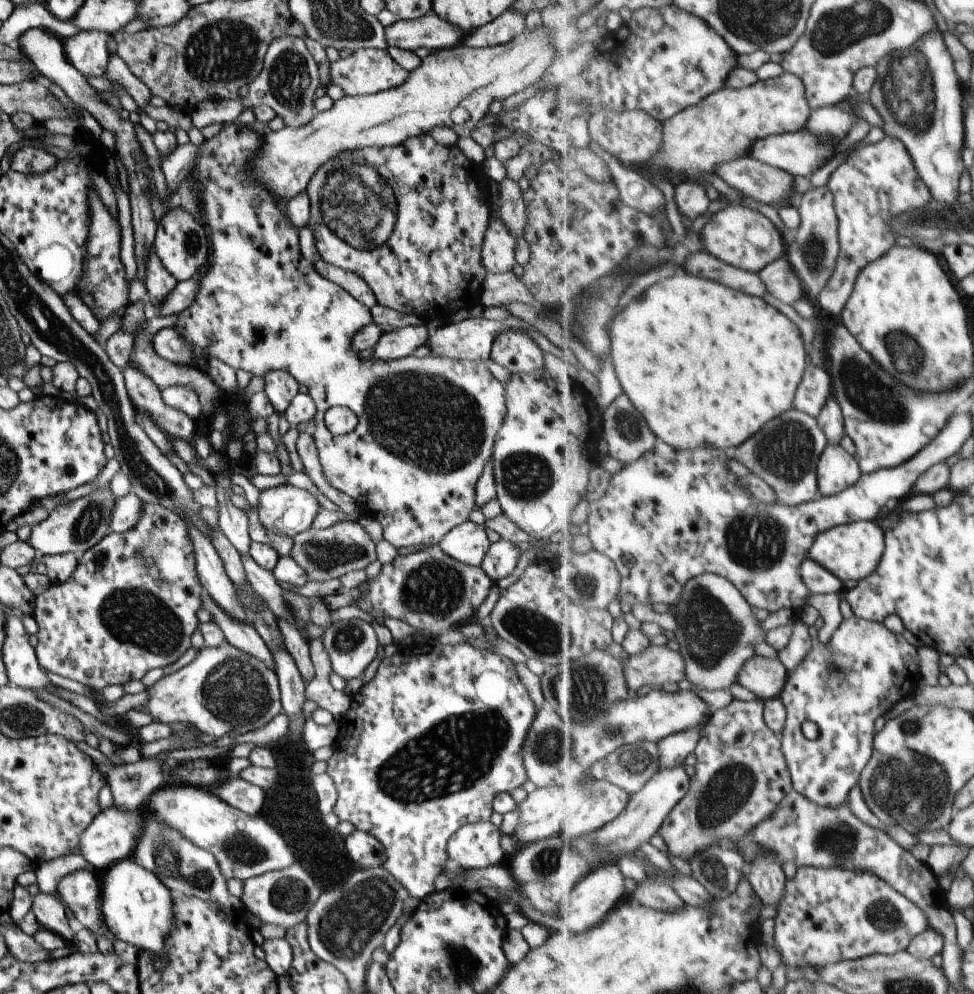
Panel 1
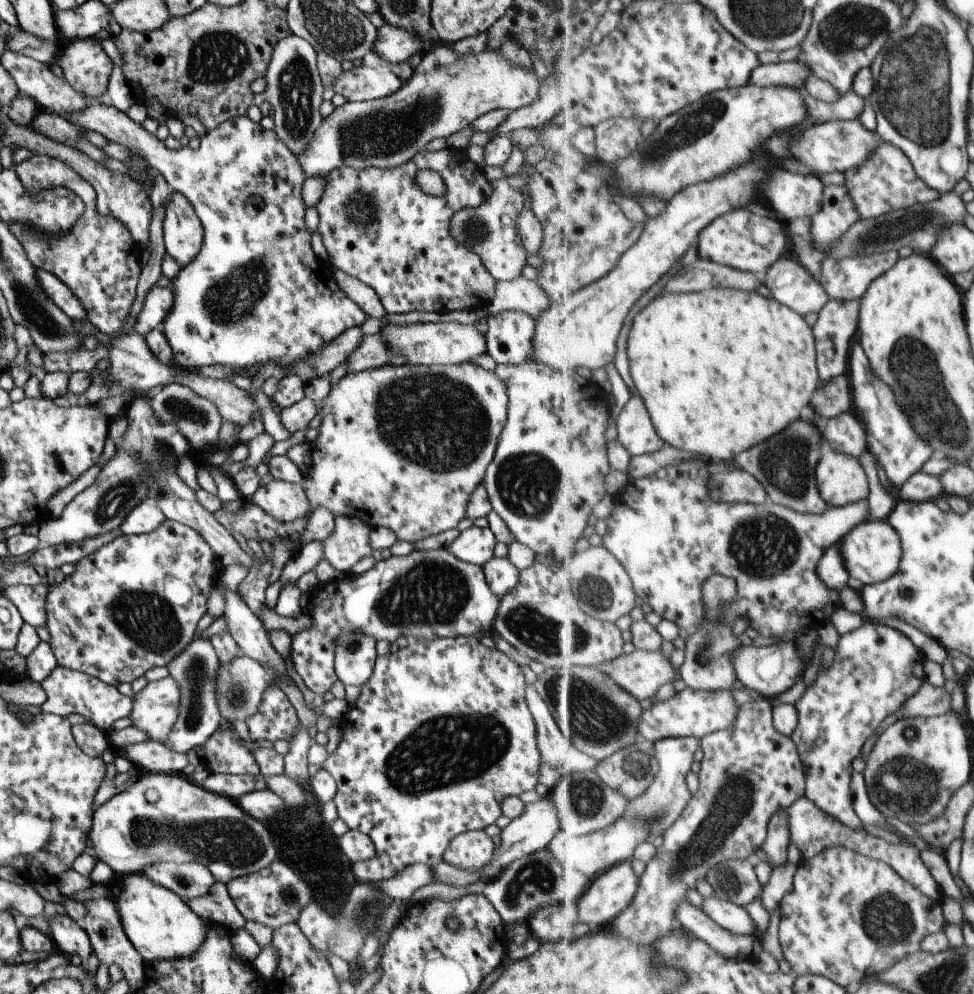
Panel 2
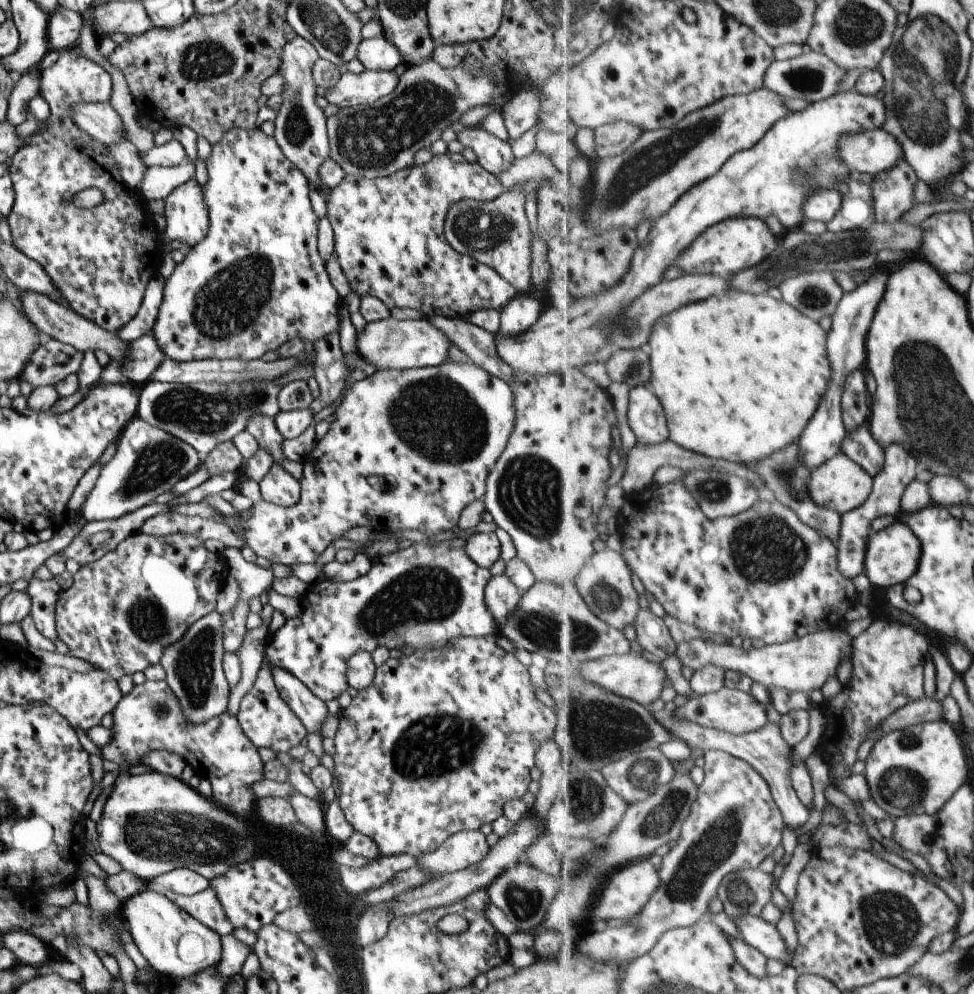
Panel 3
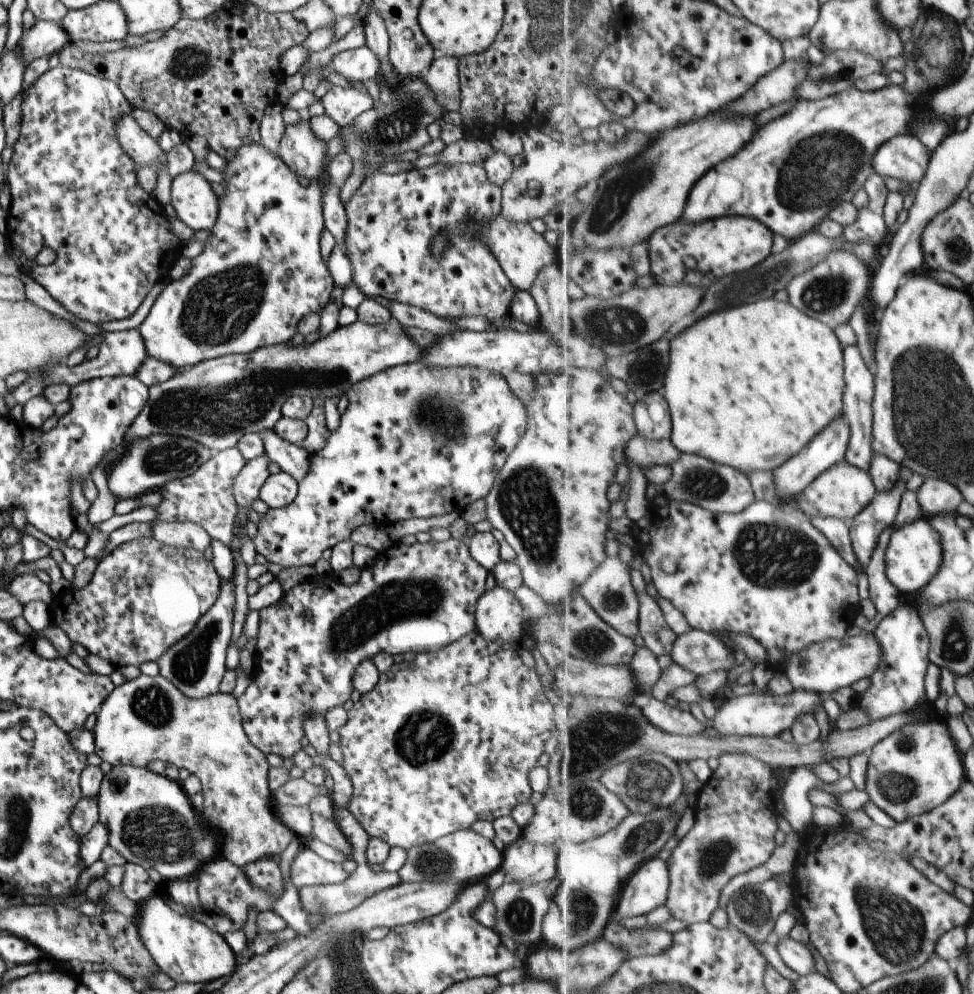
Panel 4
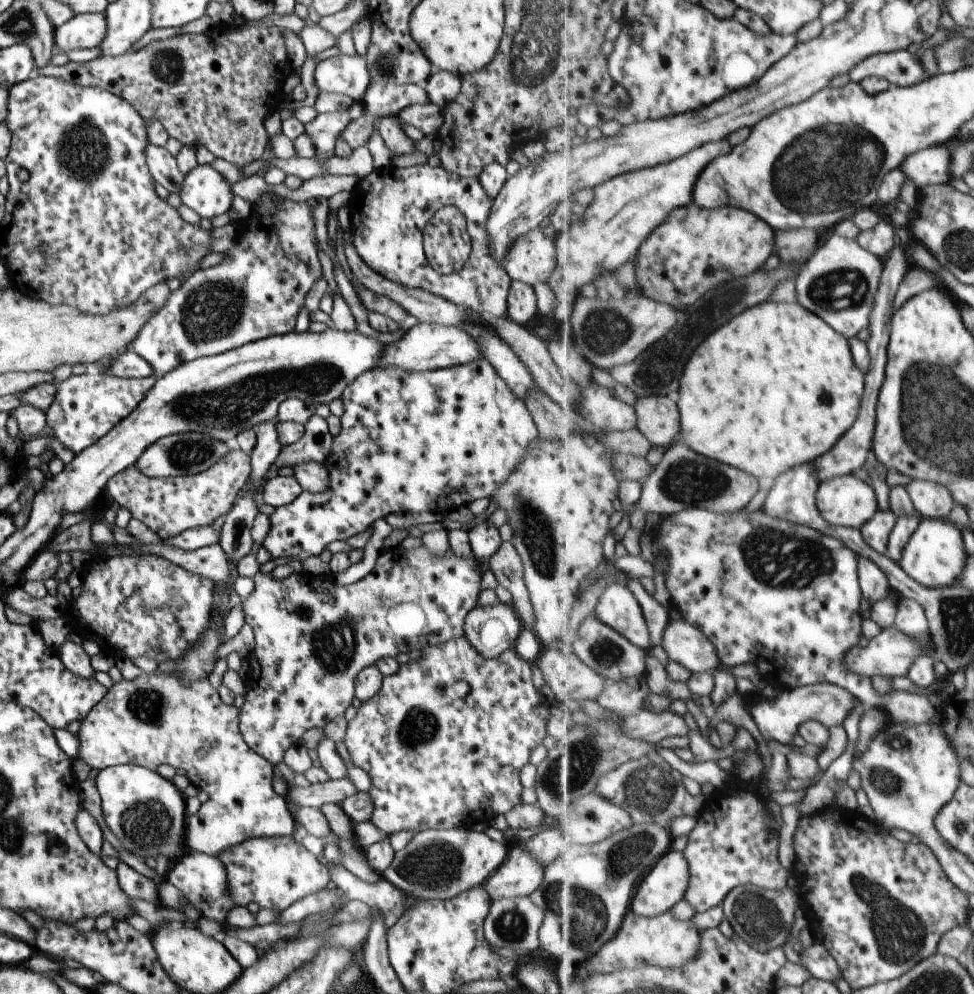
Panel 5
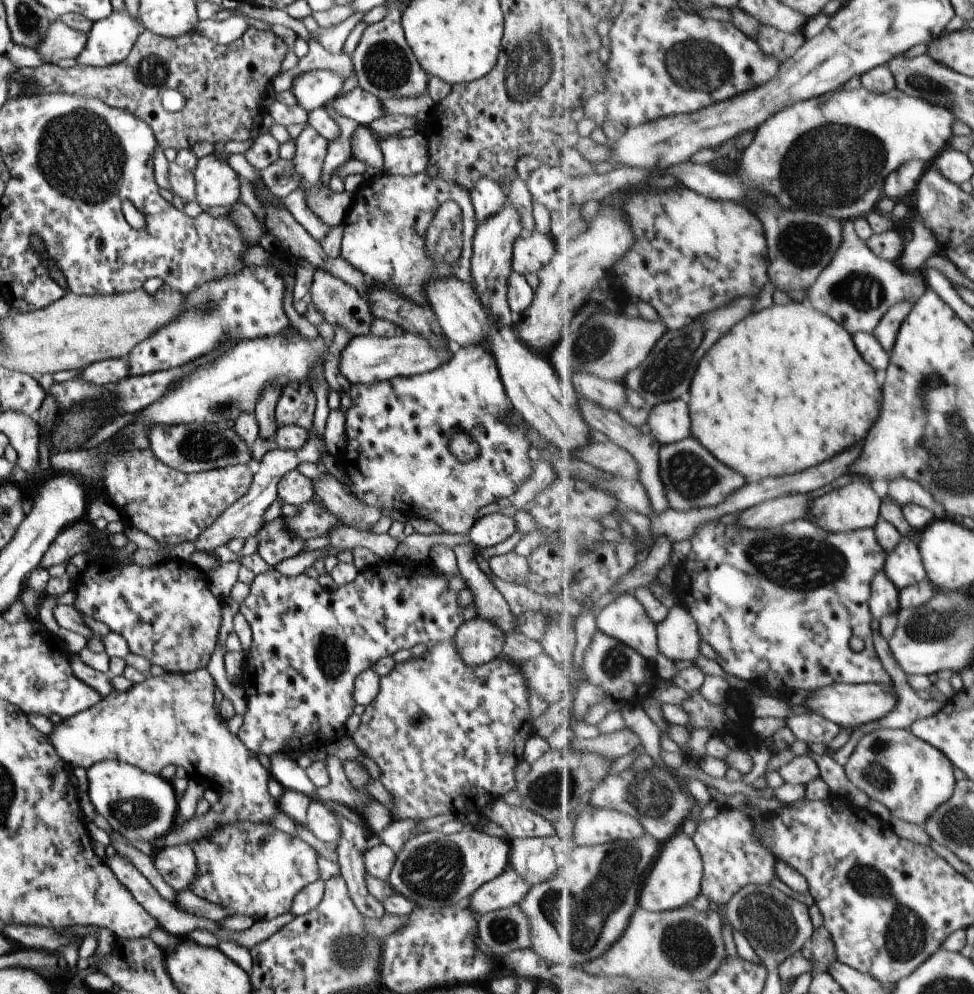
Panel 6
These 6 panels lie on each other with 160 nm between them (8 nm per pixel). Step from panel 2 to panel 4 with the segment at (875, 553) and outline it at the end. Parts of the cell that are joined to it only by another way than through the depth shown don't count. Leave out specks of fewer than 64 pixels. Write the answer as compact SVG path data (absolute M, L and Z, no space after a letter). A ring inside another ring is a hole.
M924 517L903 528L894 531L889 548L887 549L887 570L889 578L895 583L895 586L902 592L917 594L939 574L944 565L944 538L941 533L931 524L929 517Z

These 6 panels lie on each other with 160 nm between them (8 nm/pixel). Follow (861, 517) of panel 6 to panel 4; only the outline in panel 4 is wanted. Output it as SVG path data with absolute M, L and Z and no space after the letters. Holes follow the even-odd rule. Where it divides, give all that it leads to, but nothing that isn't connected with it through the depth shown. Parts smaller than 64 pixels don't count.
M844 460L826 470L817 480L814 480L801 494L793 506L799 507L810 518L818 516L833 517L852 522L876 498L878 493L876 483L869 472L861 470Z

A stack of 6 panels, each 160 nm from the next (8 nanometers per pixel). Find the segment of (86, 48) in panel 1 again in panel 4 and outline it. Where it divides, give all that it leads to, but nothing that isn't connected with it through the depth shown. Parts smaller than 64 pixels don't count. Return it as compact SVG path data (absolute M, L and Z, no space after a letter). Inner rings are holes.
M61 65L57 68L48 68L22 92L18 137L11 147L12 153L9 162L6 163L6 181L10 203L6 210L6 232L3 234L5 240L14 244L15 248L25 257L25 260L32 263L31 273L28 276L39 286L42 286L55 302L59 302L75 318L96 325L101 324L101 322L111 322L111 320L121 320L131 316L145 298L145 294L153 288L153 284L166 281L173 262L182 254L181 242L183 241L180 241L169 229L169 222L167 216L162 212L162 206L153 199L151 194L139 187L135 179L136 164L122 151L121 145L118 145L117 137L114 135L116 121L125 115L131 116L132 109L117 85L109 79L102 79L85 71L70 69ZM45 247L53 249L55 260L46 266L37 265L33 260L35 260L37 253Z

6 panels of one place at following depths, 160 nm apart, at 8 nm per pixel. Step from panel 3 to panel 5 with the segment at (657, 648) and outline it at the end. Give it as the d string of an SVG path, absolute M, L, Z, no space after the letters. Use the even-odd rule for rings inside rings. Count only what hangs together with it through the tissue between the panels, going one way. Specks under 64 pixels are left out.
M633 576L633 578L627 582L627 586L636 594L636 597L641 603L641 608L644 610L644 615L652 636L652 643L662 646L666 628L671 621L668 609L659 604L659 602L643 588L643 584L639 582L636 576Z

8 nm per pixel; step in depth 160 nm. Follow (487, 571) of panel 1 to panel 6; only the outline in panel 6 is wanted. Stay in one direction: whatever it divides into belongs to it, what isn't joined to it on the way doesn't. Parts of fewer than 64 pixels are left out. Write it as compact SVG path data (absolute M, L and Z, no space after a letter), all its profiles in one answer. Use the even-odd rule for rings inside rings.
M475 617L457 627L451 643L466 665L479 666L497 658L503 636L494 624Z

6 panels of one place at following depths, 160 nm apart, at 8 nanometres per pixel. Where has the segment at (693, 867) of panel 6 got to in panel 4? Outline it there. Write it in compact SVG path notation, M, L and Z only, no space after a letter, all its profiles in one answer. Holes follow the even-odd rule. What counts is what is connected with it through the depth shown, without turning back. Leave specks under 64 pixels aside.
M655 858L641 866L630 878L622 891L622 897L615 910L615 918L633 918L633 916L653 915L656 908L665 905L669 900L672 877L667 860Z

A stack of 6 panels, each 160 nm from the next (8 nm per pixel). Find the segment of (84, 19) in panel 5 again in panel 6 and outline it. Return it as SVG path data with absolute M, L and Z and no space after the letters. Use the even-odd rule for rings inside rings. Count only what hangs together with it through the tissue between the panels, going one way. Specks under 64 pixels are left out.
M52 17L34 50L44 63L53 65L63 58L75 59L85 43L86 35L82 31L69 28L59 19Z

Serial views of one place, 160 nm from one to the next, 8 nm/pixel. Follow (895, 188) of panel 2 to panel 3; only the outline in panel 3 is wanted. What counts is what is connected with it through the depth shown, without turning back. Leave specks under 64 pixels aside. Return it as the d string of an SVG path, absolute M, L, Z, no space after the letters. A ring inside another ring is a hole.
M901 161L885 173L879 173L870 184L874 192L876 220L880 223L896 223L911 210L915 202L916 170Z

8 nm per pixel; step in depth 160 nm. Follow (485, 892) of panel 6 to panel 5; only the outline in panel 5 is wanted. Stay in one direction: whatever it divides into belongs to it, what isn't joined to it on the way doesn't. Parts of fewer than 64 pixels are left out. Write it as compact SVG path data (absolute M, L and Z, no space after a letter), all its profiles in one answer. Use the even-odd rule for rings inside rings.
M512 842L502 865L487 878L483 888L491 902L500 898L527 897L543 882L544 868L521 843Z

